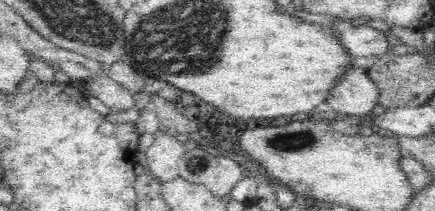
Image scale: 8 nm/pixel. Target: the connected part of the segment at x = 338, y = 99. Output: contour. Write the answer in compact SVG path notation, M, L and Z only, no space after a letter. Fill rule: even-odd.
M353 66L331 90L328 103L334 112L356 118L371 115L371 109L380 103L381 92L368 76L364 66Z

